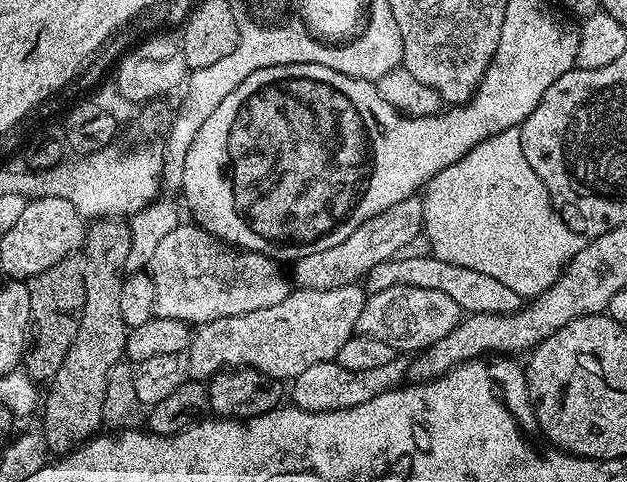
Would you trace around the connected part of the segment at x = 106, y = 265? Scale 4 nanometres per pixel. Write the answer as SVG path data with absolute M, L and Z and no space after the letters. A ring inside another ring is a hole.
M96 218L87 225L82 255L86 274L86 302L78 334L42 400L42 431L49 453L67 454L92 439L102 428L102 402L106 402L106 374L125 355L129 328L122 322L124 263L130 252L131 230L124 218Z

